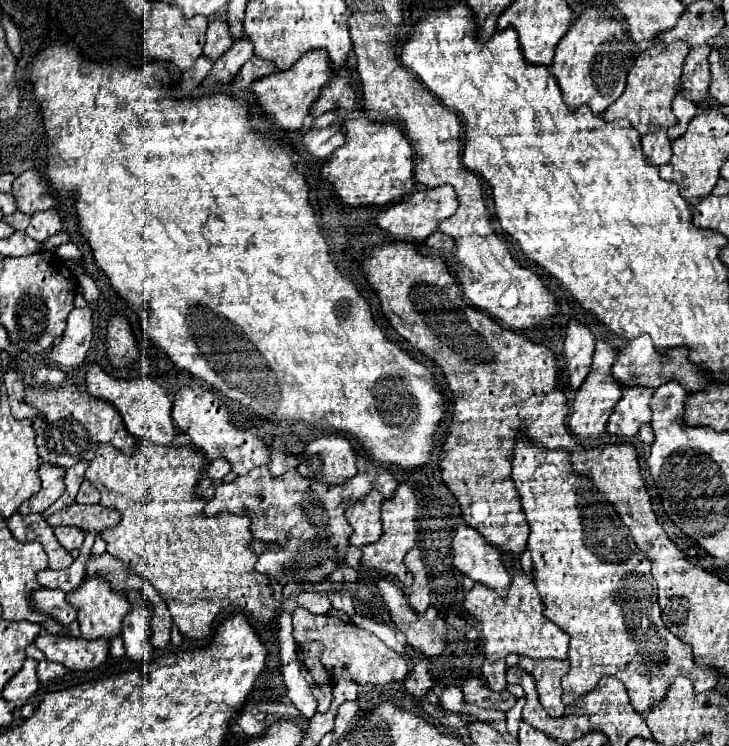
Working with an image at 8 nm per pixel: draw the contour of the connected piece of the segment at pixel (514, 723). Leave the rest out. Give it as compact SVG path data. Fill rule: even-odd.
M519 698L519 700L515 702L515 706L507 712L507 728L517 728L517 726L519 726L523 706L525 706L525 698Z

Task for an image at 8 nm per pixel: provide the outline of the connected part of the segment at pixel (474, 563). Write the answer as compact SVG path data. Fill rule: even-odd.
M457 524L451 548L455 568L473 582L489 584L489 588L497 588L499 592L509 588L511 574L501 560L499 548L489 544L477 530L467 524Z

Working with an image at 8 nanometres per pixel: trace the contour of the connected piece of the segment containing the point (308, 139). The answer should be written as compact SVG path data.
M337 110L327 112L321 118L317 118L315 126L303 136L305 148L317 158L331 156L335 148L341 148L341 144L345 144L345 136L341 132L343 122L345 120L337 116Z

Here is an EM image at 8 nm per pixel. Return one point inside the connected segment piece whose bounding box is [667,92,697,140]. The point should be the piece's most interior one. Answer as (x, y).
(684, 109)

